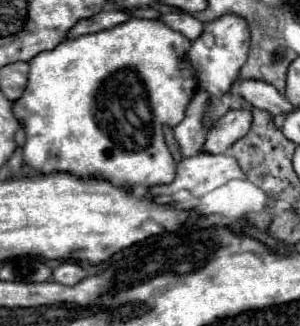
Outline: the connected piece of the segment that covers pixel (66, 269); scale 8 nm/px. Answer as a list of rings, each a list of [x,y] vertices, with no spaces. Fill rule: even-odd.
[[[62,262],[62,264],[54,270],[52,280],[60,282],[60,284],[66,284],[66,286],[74,286],[74,284],[78,284],[80,280],[84,280],[86,276],[88,276],[88,272],[86,272],[78,262]]]

